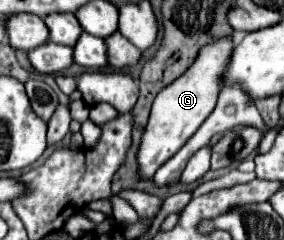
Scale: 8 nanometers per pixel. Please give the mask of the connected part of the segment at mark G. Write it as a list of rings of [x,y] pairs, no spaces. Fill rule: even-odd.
[[[218,40],[214,44],[210,44],[208,48],[202,48],[196,62],[192,64],[192,68],[188,68],[188,72],[184,72],[184,76],[176,78],[170,86],[166,86],[154,100],[152,104],[152,112],[150,112],[150,122],[146,124],[142,138],[140,138],[140,146],[138,146],[138,176],[142,180],[152,178],[154,172],[168,162],[186,142],[188,138],[200,128],[200,124],[210,116],[212,108],[216,106],[216,98],[220,92],[220,78],[222,72],[228,64],[232,52],[232,42],[230,40]]]

